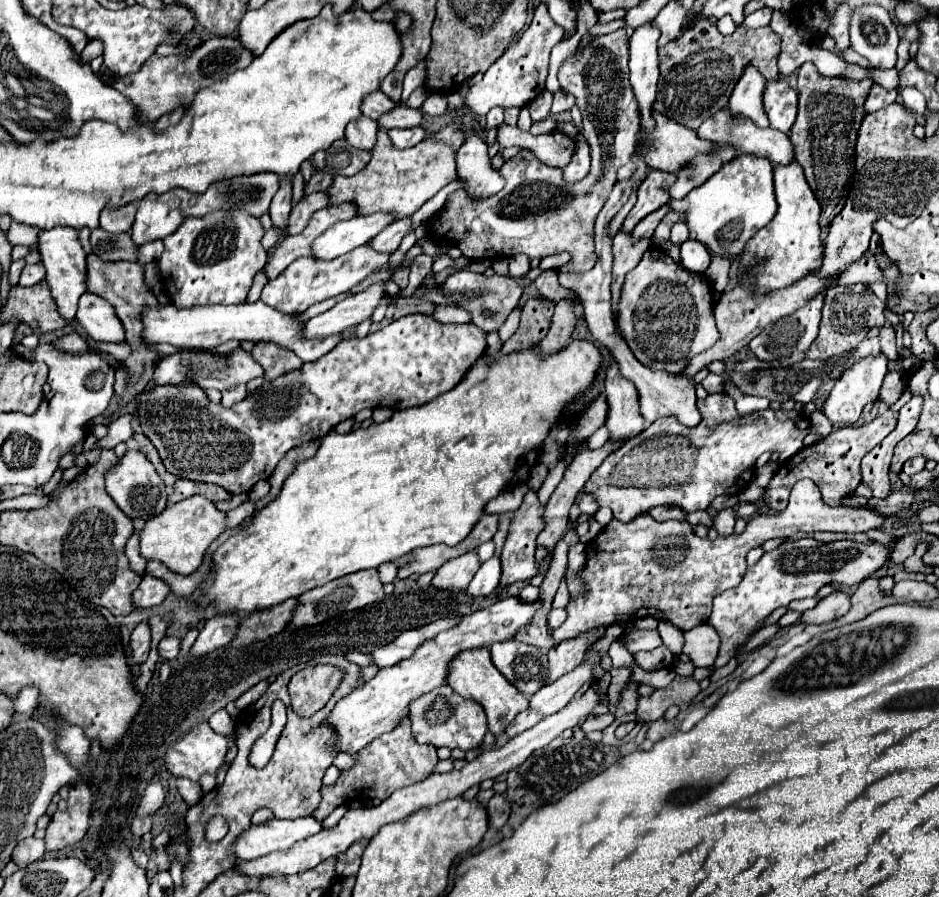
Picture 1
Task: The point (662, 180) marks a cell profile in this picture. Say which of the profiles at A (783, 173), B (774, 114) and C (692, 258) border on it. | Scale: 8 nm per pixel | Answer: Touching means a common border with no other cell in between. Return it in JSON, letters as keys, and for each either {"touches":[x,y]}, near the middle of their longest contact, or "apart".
{"A":"apart","B":"apart","C":"apart"}

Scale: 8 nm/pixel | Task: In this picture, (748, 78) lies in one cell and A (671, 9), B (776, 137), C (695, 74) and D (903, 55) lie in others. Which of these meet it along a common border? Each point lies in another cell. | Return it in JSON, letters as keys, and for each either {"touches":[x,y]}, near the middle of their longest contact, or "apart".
{"A":"apart","B":{"touches":[746,117]},"C":{"touches":[740,78]},"D":"apart"}

